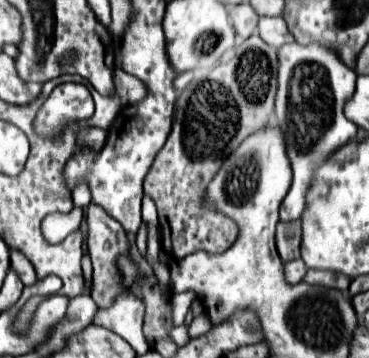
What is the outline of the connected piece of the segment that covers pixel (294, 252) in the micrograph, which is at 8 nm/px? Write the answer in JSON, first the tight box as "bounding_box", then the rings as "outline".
{"bounding_box":[275,220,301,262],"outline":[[[295,220],[293,224],[277,224],[275,244],[277,244],[277,252],[283,262],[291,262],[299,258],[299,244],[301,244],[299,220]]]}

